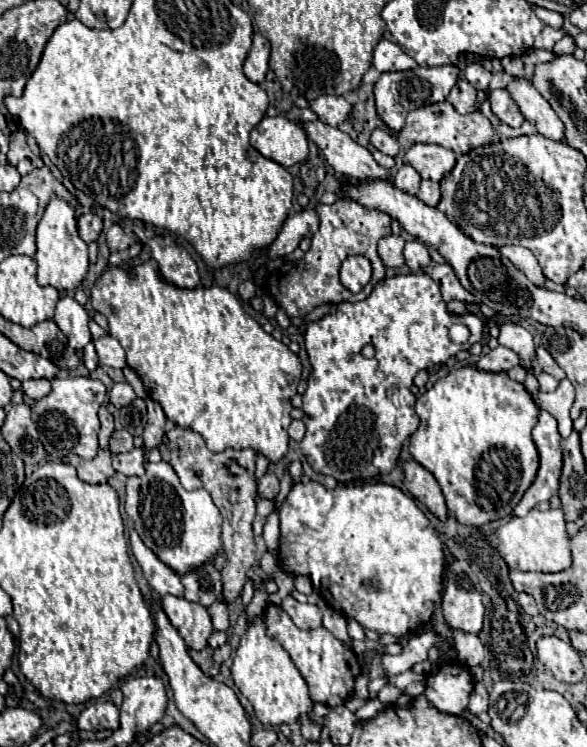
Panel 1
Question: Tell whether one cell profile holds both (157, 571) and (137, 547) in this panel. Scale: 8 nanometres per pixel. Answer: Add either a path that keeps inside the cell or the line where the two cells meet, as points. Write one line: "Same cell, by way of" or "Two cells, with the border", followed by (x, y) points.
Same cell, by way of (151, 562)

